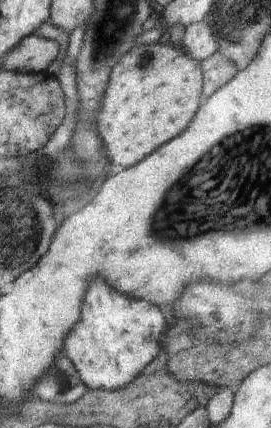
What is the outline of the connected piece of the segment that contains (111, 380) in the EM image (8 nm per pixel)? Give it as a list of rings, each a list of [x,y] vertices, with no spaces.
[[[93,278],[83,296],[81,320],[65,338],[63,353],[73,362],[87,389],[121,390],[131,384],[145,370],[145,366],[161,352],[164,330],[165,314],[155,304],[119,294],[117,290],[107,286],[107,280]]]

